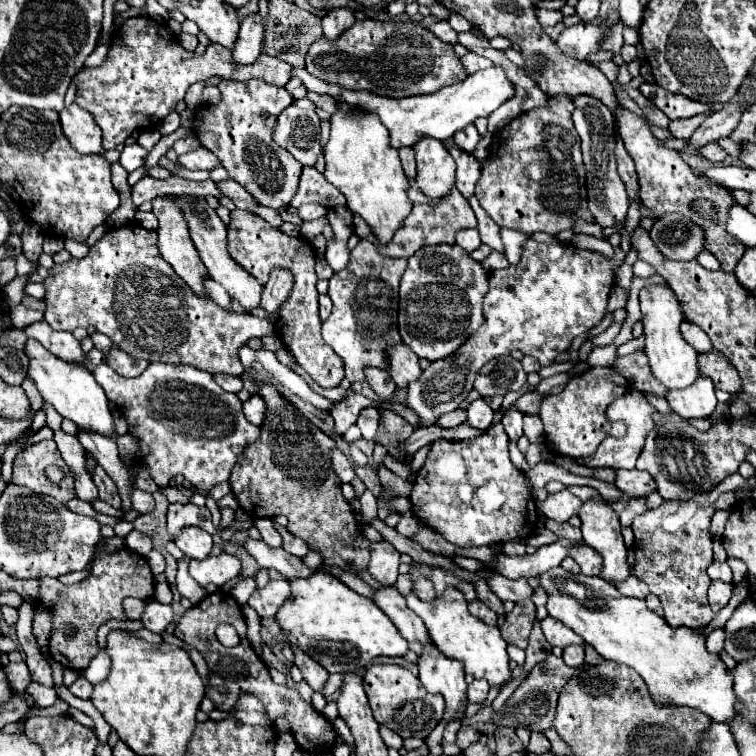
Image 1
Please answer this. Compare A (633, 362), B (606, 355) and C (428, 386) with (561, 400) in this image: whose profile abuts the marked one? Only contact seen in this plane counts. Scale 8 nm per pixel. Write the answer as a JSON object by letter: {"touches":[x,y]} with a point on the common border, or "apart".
{"A":{"touches":[622,375]},"B":{"touches":[602,366]},"C":"apart"}

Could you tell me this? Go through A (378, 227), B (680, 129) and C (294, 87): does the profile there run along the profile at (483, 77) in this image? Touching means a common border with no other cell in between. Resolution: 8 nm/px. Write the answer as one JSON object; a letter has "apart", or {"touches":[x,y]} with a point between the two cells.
{"A":{"touches":[379,119]},"B":"apart","C":{"touches":[302,82]}}

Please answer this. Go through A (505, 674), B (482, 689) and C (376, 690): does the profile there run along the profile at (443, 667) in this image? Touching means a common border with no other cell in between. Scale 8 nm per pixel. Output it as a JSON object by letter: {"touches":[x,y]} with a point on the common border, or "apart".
{"A":{"touches":[451,657]},"B":{"touches":[466,692]},"C":{"touches":[433,691]}}

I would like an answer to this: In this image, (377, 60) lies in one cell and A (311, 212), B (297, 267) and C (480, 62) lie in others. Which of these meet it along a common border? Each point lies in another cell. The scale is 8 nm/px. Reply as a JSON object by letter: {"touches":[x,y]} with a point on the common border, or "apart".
{"A":"apart","B":"apart","C":{"touches":[464,66]}}

